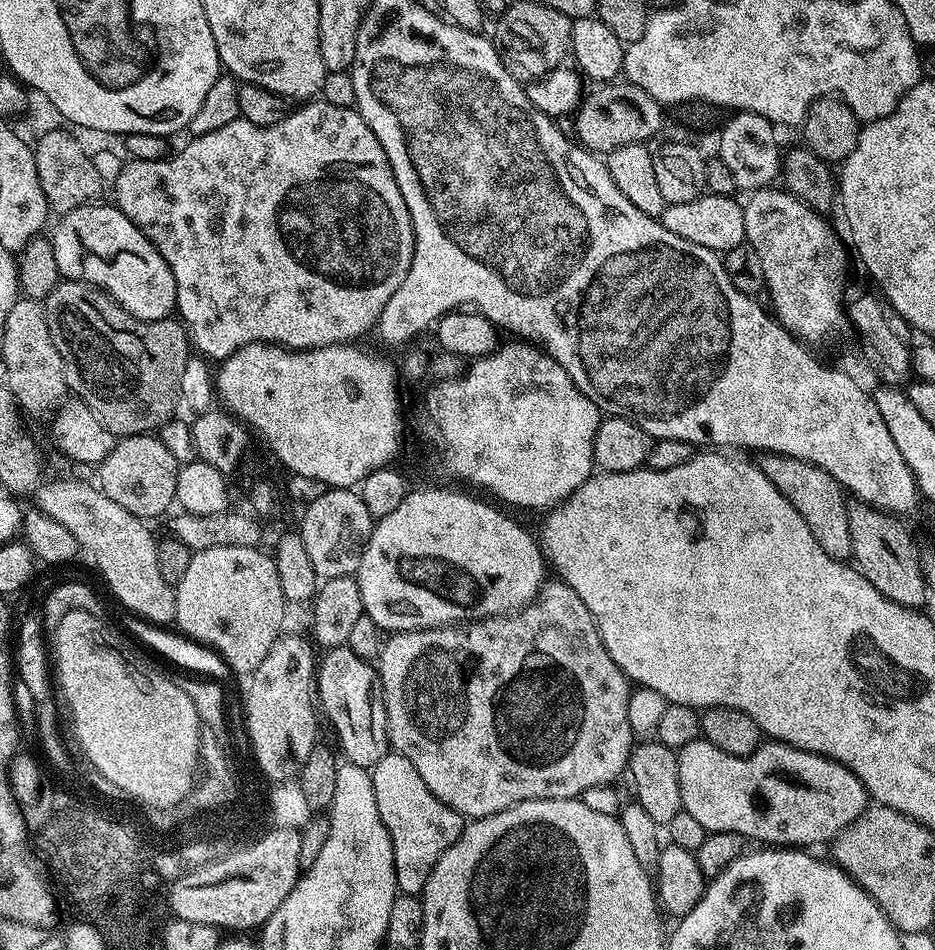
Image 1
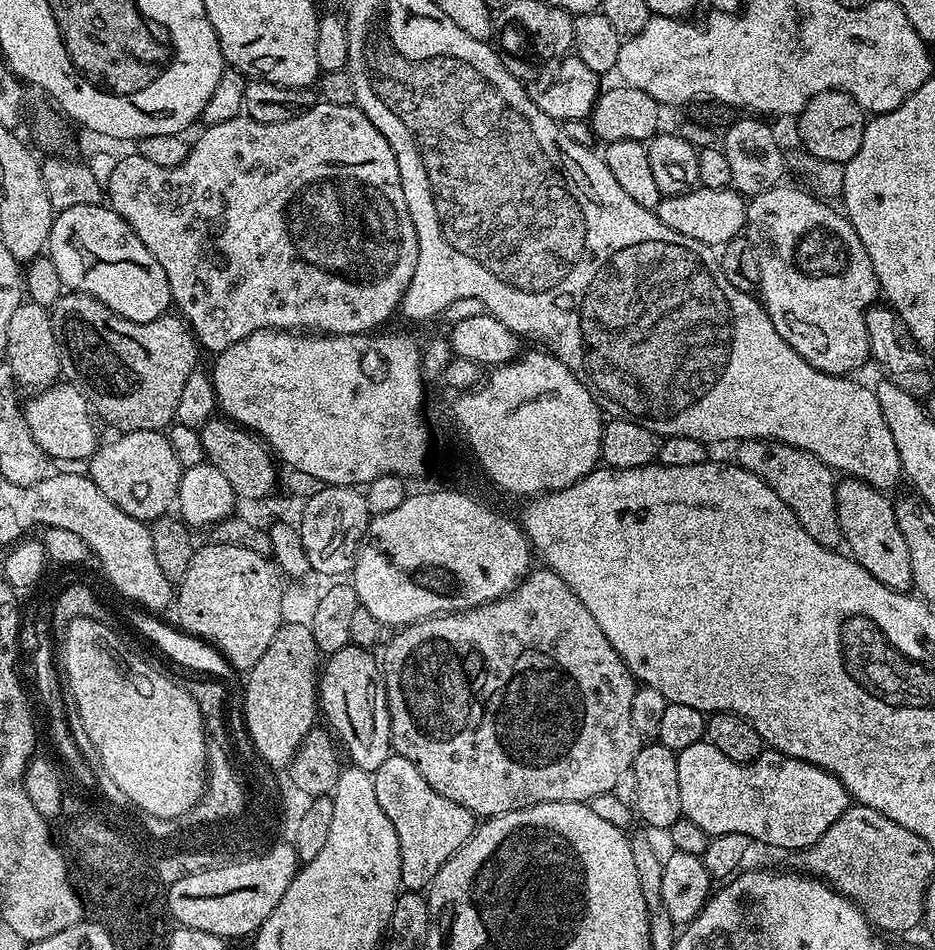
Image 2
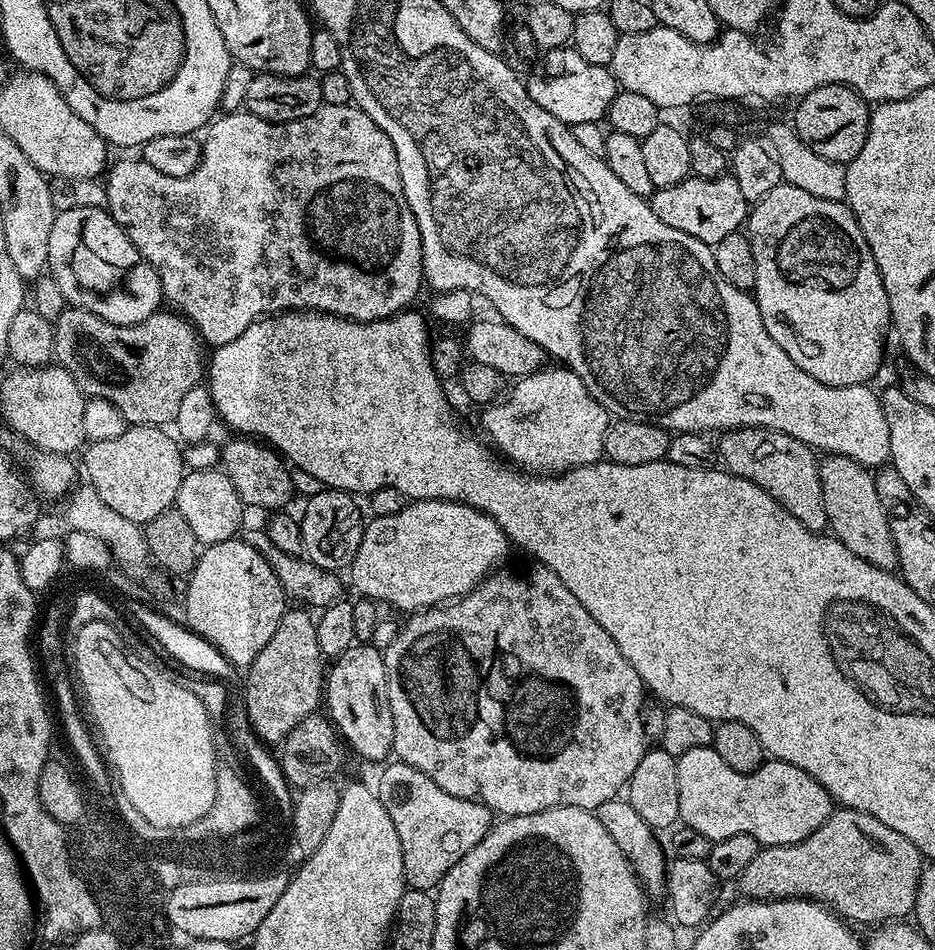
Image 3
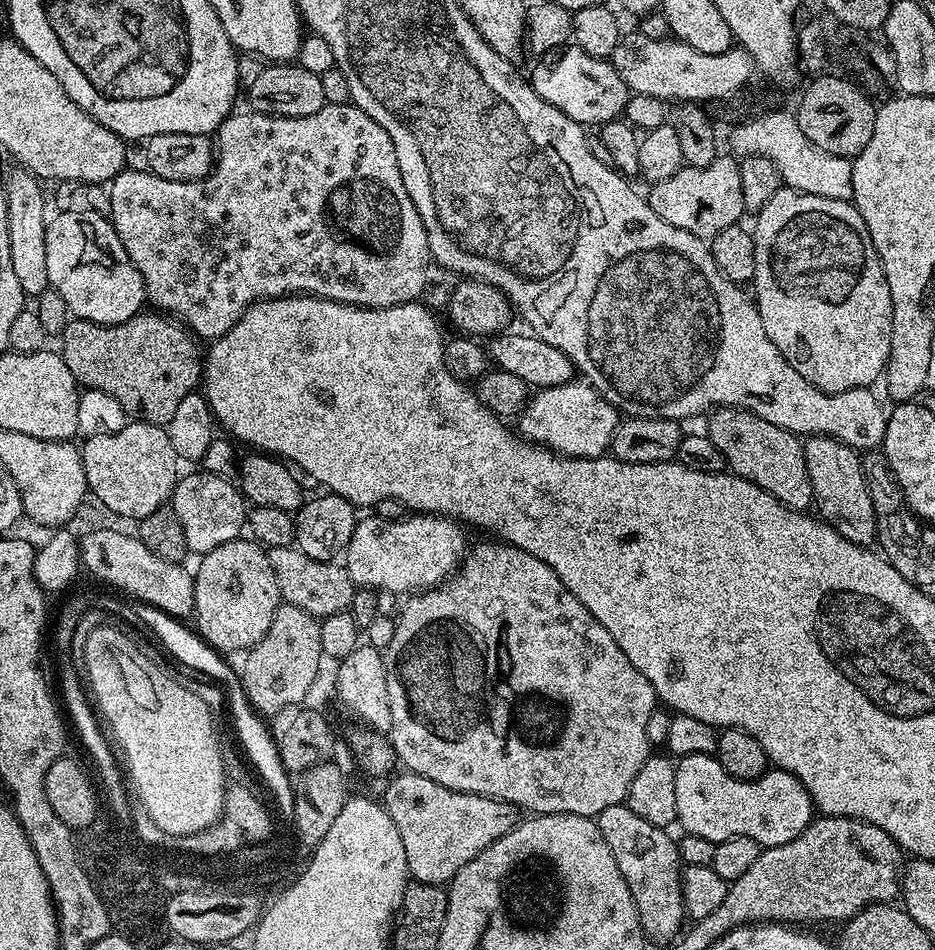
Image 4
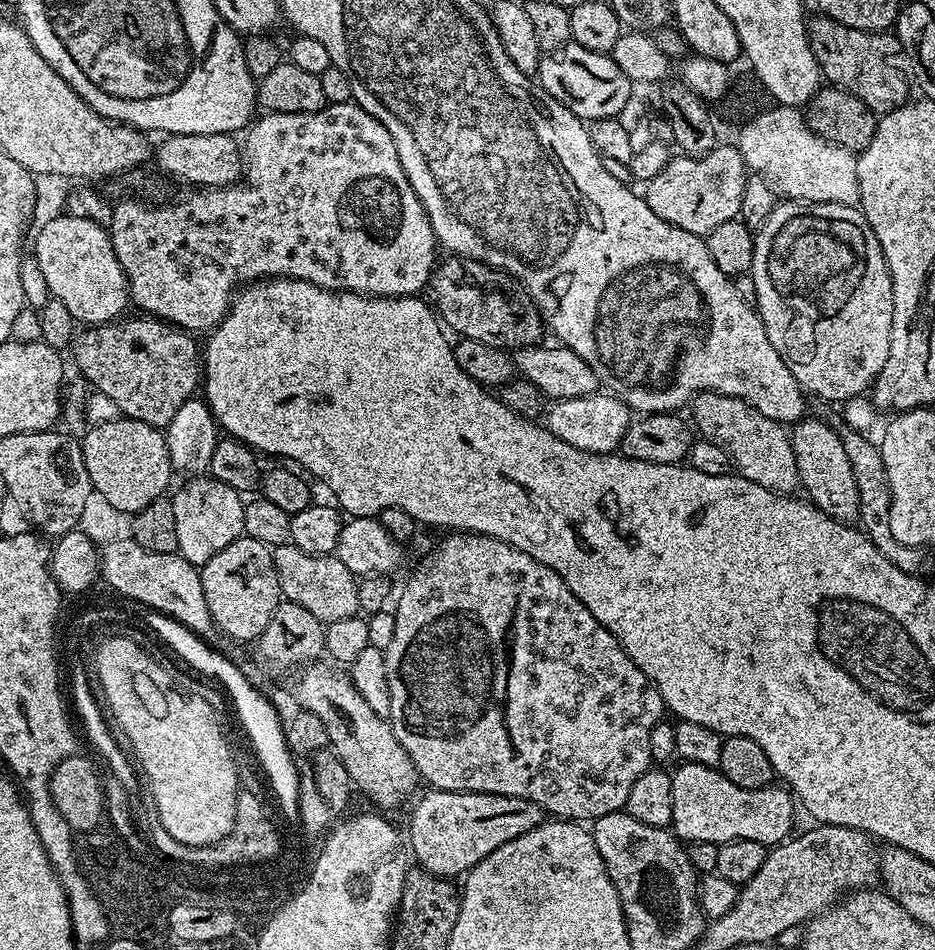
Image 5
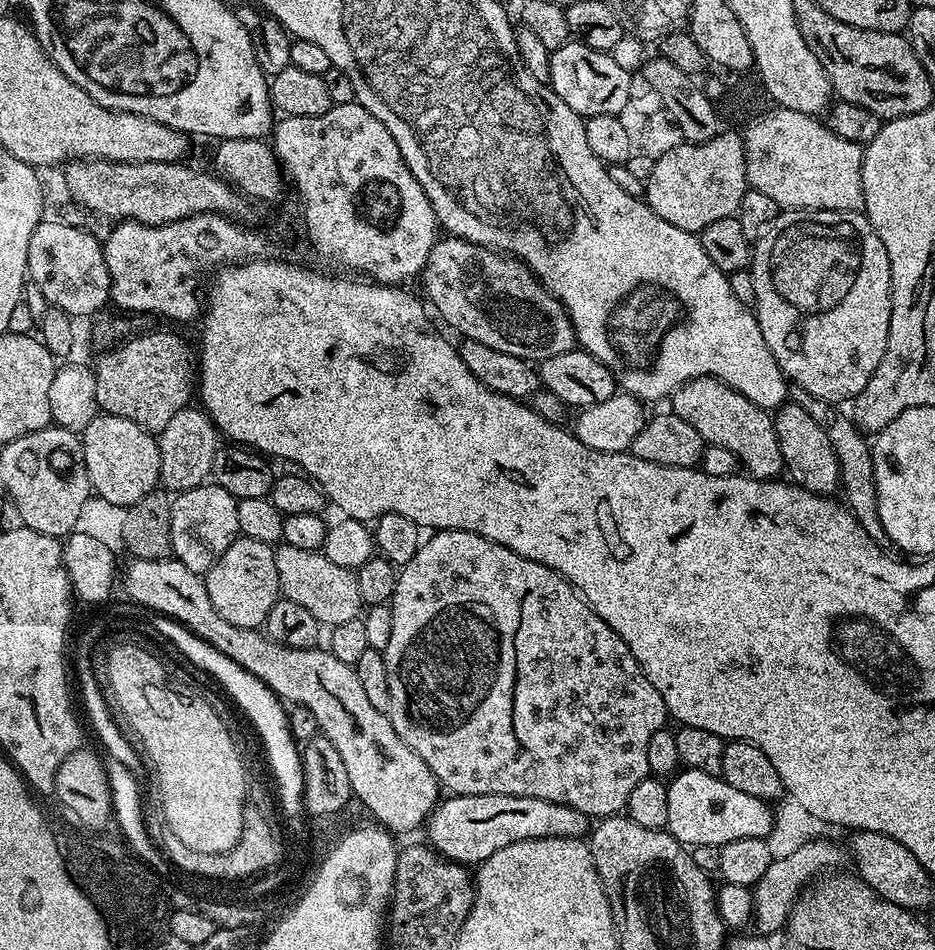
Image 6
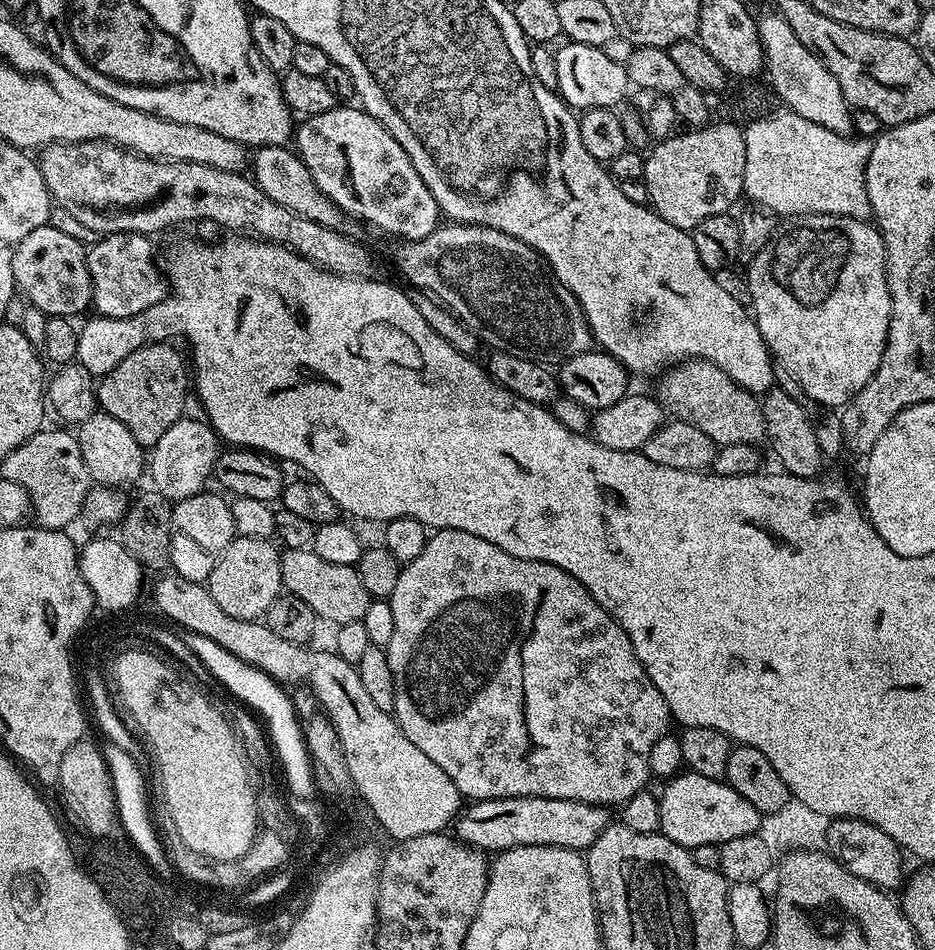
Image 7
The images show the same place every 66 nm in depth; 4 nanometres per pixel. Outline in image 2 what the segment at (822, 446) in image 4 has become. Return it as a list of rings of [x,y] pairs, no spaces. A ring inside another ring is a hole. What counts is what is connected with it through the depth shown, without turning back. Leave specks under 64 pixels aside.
[[[844,478],[837,483],[836,509],[842,544],[852,559],[870,570],[870,574],[874,574],[882,586],[895,592],[908,592],[912,588],[912,575],[906,540],[896,525],[893,501],[888,501],[884,496],[887,495],[881,489],[872,488],[865,480]]]

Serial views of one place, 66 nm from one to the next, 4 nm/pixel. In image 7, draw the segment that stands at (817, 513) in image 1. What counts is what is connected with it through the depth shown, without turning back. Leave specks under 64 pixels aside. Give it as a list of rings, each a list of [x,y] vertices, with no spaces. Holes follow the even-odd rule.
[[[681,360],[673,363],[656,382],[654,396],[659,400],[661,409],[673,420],[690,422],[690,426],[698,426],[698,430],[702,430],[702,434],[706,434],[717,446],[759,445],[760,439],[765,439],[764,410],[761,401],[753,393],[738,386],[738,382],[734,382],[734,378],[726,374],[726,370],[714,366],[714,362]]]

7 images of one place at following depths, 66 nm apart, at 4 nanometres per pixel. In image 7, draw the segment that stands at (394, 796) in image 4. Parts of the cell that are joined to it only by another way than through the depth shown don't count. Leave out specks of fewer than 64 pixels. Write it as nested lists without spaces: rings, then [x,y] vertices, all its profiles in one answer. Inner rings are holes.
[[[515,796],[477,800],[469,803],[456,817],[454,835],[463,844],[478,848],[485,854],[499,854],[518,846],[562,846],[587,850],[608,829],[608,812],[605,805],[566,798]]]

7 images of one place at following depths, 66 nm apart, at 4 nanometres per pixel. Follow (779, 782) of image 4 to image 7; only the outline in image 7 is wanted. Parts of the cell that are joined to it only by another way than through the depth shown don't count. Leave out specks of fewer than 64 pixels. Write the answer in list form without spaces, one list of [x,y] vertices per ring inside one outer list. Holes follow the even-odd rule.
[[[685,771],[669,779],[659,793],[662,810],[660,832],[686,849],[707,844],[725,844],[730,838],[754,836],[760,829],[762,813],[754,810],[742,794],[735,792],[724,780],[711,780],[696,772]]]

